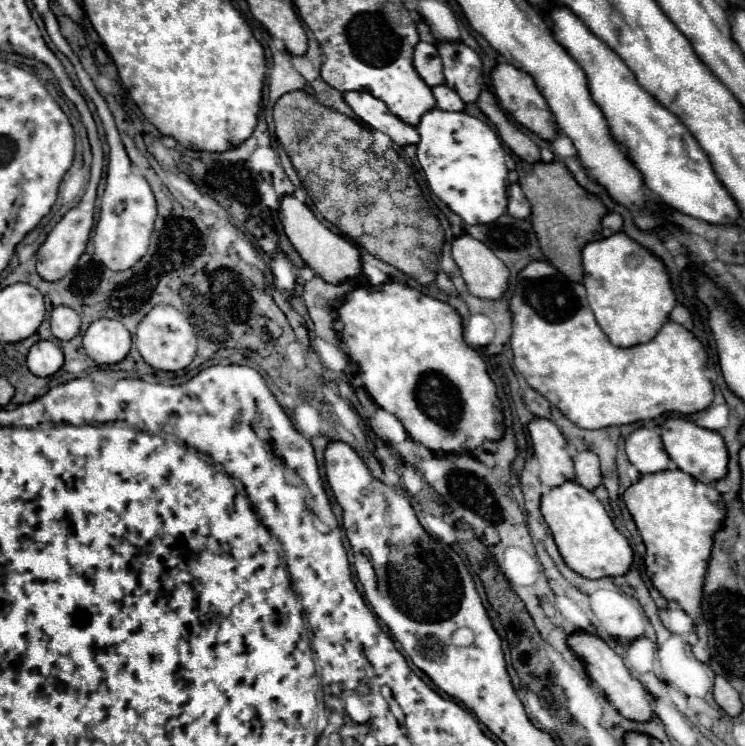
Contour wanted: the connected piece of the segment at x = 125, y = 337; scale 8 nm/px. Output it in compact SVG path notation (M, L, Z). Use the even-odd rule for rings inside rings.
M96 320L86 330L82 346L96 364L118 364L128 356L132 338L118 320Z

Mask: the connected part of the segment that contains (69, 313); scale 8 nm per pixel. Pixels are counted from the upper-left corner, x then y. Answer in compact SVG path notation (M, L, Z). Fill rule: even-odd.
M58 306L50 316L50 326L58 340L72 340L80 332L80 316L68 306Z

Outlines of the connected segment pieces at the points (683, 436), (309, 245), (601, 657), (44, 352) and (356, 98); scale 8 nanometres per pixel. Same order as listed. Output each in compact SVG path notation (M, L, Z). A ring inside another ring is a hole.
M668 418L662 426L662 442L672 462L704 484L714 484L728 474L728 450L724 438L718 432L696 426L686 418Z
M284 196L278 216L280 216L282 226L284 226L284 232L286 232L286 236L290 238L292 246L296 248L296 252L302 256L302 260L304 260L320 278L324 278L324 280L330 282L330 284L342 284L342 282L346 282L346 280L350 280L350 278L362 276L360 250L356 250L356 246L354 246L350 240L346 240L344 236L334 234L332 230L328 230L328 228L314 216L314 212L312 212L306 204L298 202L294 196Z
M576 632L568 638L568 646L574 650L574 654L588 666L590 678L596 682L596 686L606 694L608 702L628 720L634 722L650 722L654 718L654 706L652 700L648 700L648 692L640 680L636 680L624 666L622 658L600 638L588 632Z
M52 340L36 342L28 352L28 368L36 376L52 376L64 364L64 354L60 346Z
M346 92L344 94L346 102L352 106L352 110L374 130L380 130L388 134L396 144L408 146L408 144L418 144L420 136L414 126L404 124L398 116L394 116L388 106L374 98L368 92Z

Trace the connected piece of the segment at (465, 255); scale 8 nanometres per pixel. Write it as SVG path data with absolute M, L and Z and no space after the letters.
M462 234L452 242L452 256L470 294L484 300L498 300L504 296L508 290L510 270L486 244Z

